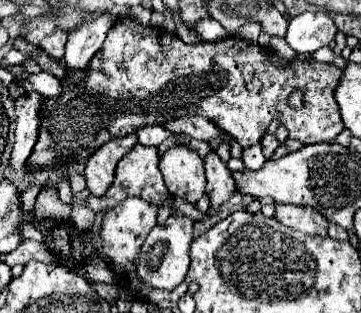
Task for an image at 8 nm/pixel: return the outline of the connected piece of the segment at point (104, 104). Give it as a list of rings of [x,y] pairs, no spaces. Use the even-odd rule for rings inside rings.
[[[130,17],[118,19],[118,21],[112,25],[112,29],[108,31],[108,37],[106,37],[102,49],[100,49],[100,51],[96,53],[96,57],[92,59],[90,69],[88,69],[86,73],[84,73],[84,71],[70,71],[72,75],[68,77],[68,81],[64,81],[64,95],[60,95],[60,97],[56,97],[56,99],[46,99],[46,101],[42,103],[44,107],[42,107],[40,139],[38,139],[34,151],[32,151],[30,159],[28,159],[28,167],[32,169],[32,167],[56,165],[56,163],[60,163],[60,159],[62,159],[62,163],[64,163],[64,161],[66,161],[66,163],[68,163],[68,161],[78,161],[78,159],[80,159],[80,161],[86,161],[100,145],[104,145],[104,143],[110,141],[110,139],[130,135],[130,133],[136,131],[136,127],[144,127],[144,125],[162,125],[162,123],[168,121],[168,119],[174,119],[174,117],[188,117],[188,115],[202,115],[202,117],[210,119],[210,121],[216,123],[222,131],[226,131],[232,139],[236,139],[242,147],[256,145],[256,143],[264,137],[266,127],[270,125],[270,121],[272,121],[278,113],[280,113],[280,123],[290,131],[290,137],[292,137],[292,139],[298,139],[298,141],[302,141],[302,143],[306,143],[306,145],[310,145],[310,143],[332,143],[332,141],[336,139],[336,135],[344,129],[342,119],[340,119],[340,109],[338,109],[338,103],[336,103],[336,99],[334,99],[334,89],[336,89],[336,85],[338,85],[338,79],[340,79],[340,73],[342,73],[342,71],[340,71],[338,67],[334,67],[334,65],[328,65],[328,63],[324,63],[324,65],[322,65],[322,63],[316,63],[316,61],[304,63],[304,61],[300,61],[300,59],[288,61],[288,63],[284,63],[284,65],[276,65],[276,63],[270,61],[270,57],[272,57],[272,53],[270,53],[268,49],[258,47],[258,45],[252,45],[252,43],[246,43],[246,41],[242,41],[240,37],[226,37],[226,39],[222,39],[222,41],[218,41],[218,43],[196,43],[196,45],[186,45],[186,43],[182,43],[174,33],[168,33],[168,31],[164,31],[164,29],[160,29],[160,27],[152,27],[152,25],[144,27],[144,25],[140,25],[136,19],[130,19]],[[294,91],[302,91],[302,95],[304,95],[304,105],[302,105],[300,109],[292,109],[292,107],[288,105],[290,93],[294,93]]]

